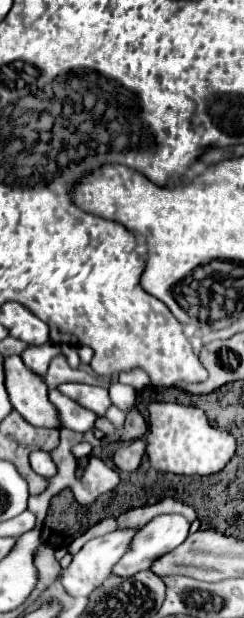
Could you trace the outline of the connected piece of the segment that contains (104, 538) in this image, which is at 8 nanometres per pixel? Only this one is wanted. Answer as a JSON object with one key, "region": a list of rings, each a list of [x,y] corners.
{"region":[[[139,527],[115,529],[115,531],[111,531],[111,533],[105,533],[105,535],[101,535],[101,537],[91,539],[87,545],[83,545],[81,551],[73,555],[71,565],[63,571],[61,581],[63,581],[63,587],[67,589],[67,593],[73,595],[73,597],[87,597],[91,591],[95,591],[97,587],[101,587],[103,581],[105,581],[107,577],[111,577],[113,565],[129,551],[131,541],[133,541],[133,537],[135,537],[137,531],[139,531]]]}

